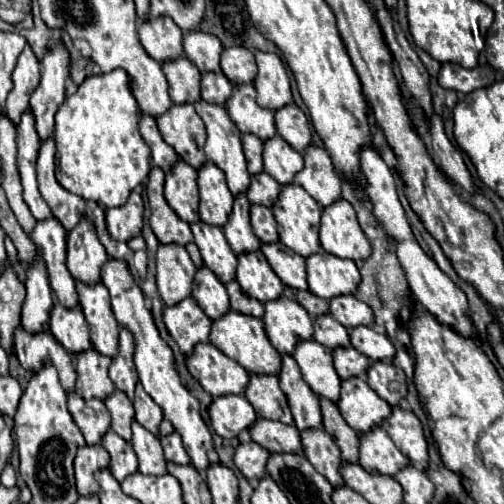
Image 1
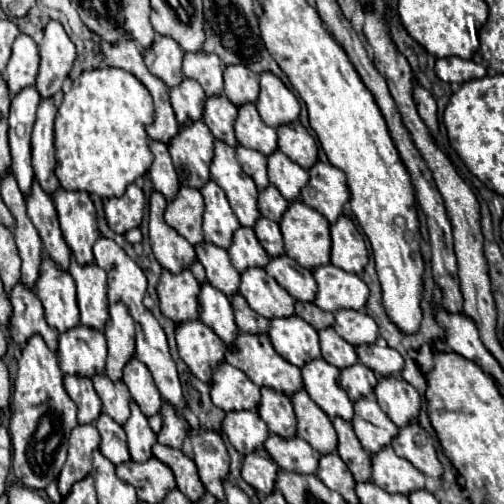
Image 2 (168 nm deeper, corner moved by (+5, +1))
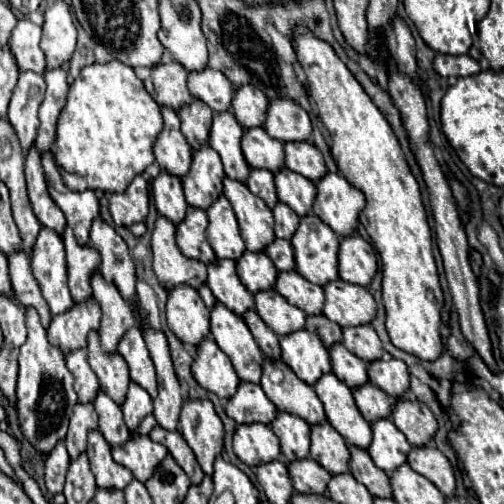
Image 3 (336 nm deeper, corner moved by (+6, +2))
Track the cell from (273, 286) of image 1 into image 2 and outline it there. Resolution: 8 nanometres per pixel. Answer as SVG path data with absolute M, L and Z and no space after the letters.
M250 268L242 274L240 294L246 298L252 310L268 320L294 314L294 298L262 268Z

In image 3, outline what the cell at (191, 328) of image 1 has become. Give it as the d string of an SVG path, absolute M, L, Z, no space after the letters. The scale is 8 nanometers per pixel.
M203 337L203 341L197 345L191 373L203 389L215 393L221 399L231 397L237 389L239 377L229 357L217 347L211 337Z

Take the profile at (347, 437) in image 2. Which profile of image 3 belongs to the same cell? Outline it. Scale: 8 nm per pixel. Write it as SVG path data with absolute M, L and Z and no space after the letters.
M349 447L351 453L351 461L349 461L349 469L353 473L353 477L357 477L357 481L361 481L369 493L373 497L391 497L389 493L389 477L383 469L379 469L373 459L369 457L369 453L365 449L359 447Z

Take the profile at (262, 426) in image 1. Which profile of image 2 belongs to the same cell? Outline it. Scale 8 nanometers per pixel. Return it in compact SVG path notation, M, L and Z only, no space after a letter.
M270 434L264 448L272 456L272 460L280 466L280 470L284 470L284 472L316 474L316 470L318 470L320 454L302 438L284 440L276 434Z

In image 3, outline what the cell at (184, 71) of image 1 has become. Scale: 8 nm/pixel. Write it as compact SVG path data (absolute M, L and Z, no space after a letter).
M193 99L191 103L183 105L177 111L181 119L181 133L185 135L187 143L197 149L199 145L207 143L209 137L209 117L213 117L213 111L209 105L205 105L201 99Z

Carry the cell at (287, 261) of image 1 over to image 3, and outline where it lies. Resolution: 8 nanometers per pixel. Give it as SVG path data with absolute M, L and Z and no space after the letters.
M279 271L275 289L307 315L319 315L323 309L323 287L307 281L297 271Z

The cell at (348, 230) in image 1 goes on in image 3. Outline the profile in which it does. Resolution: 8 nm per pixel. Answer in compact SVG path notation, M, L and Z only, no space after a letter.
M347 235L339 245L339 277L367 287L377 273L375 249L361 235Z

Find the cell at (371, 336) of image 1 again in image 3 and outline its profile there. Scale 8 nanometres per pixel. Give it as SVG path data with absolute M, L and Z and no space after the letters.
M395 357L375 359L369 363L367 373L369 373L369 381L385 389L385 393L389 393L395 399L403 397L403 393L409 389L409 371L401 359Z

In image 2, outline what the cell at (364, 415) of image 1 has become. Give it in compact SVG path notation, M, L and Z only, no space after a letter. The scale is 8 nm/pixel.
M362 398L354 404L352 426L358 440L370 454L376 454L382 446L390 446L394 434L398 434L398 426L382 412L378 402L370 398Z

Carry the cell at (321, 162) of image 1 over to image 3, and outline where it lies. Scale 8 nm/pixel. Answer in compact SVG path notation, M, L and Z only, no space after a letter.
M325 173L317 183L317 197L313 201L313 213L321 217L337 237L355 233L357 215L365 207L363 193L353 187L341 173Z

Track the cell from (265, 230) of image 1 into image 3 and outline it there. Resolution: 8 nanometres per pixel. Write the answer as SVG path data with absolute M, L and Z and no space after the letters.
M275 239L265 247L265 253L271 257L275 267L281 269L293 269L293 247L287 239Z

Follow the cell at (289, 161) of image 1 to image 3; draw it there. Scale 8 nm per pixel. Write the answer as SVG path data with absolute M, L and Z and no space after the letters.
M281 167L275 173L275 185L277 185L277 197L279 201L287 203L297 215L309 213L309 205L313 203L313 197L317 195L315 183L287 167Z

